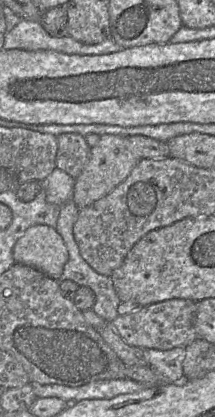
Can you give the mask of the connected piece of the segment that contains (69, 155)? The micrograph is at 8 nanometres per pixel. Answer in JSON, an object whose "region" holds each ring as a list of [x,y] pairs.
{"region":[[[64,133],[57,136],[56,167],[74,179],[80,175],[90,156],[85,136]]]}

